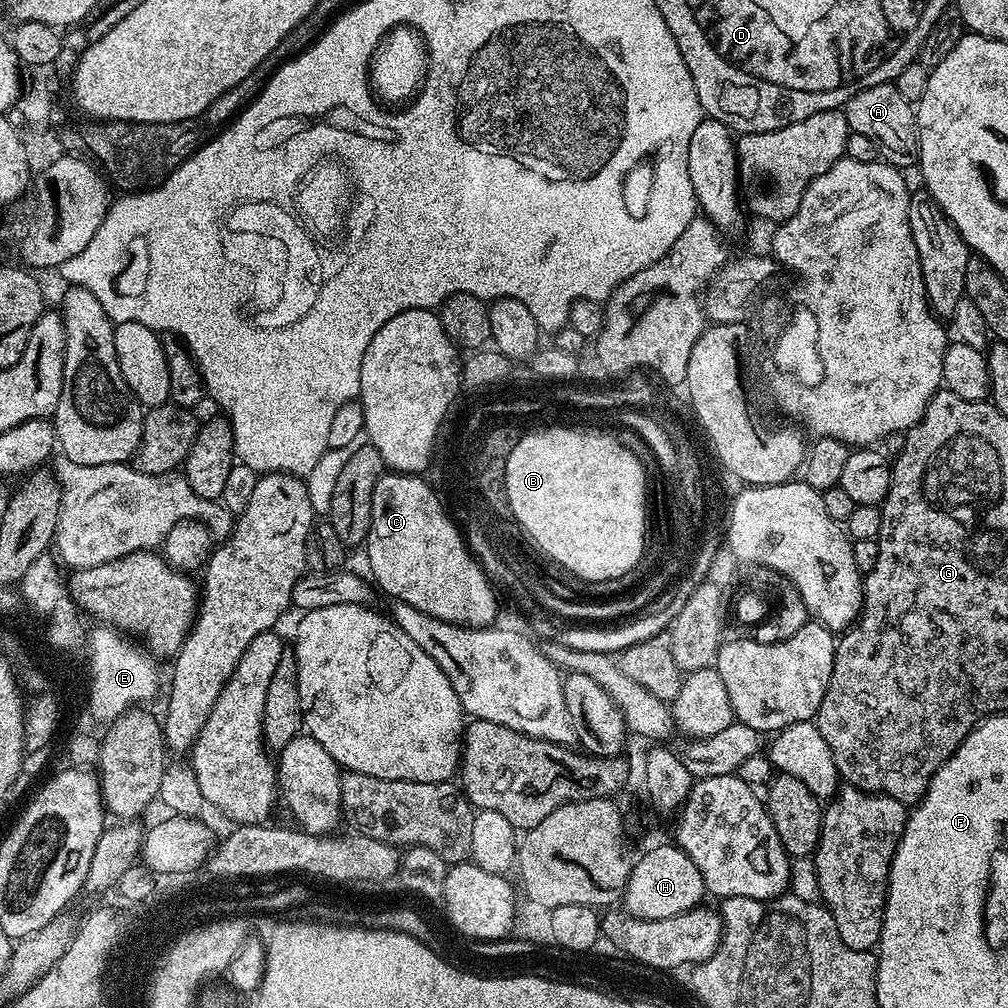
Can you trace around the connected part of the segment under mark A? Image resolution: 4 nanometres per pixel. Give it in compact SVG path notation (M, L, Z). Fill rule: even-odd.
M895 83L870 86L842 106L849 132L866 134L880 147L881 157L901 170L915 169L920 163L920 127L916 124L916 108L902 94Z

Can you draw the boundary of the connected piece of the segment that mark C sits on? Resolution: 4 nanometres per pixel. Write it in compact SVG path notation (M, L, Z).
M391 470L378 478L367 548L371 579L393 601L401 600L434 618L469 628L497 623L497 589L427 479Z

